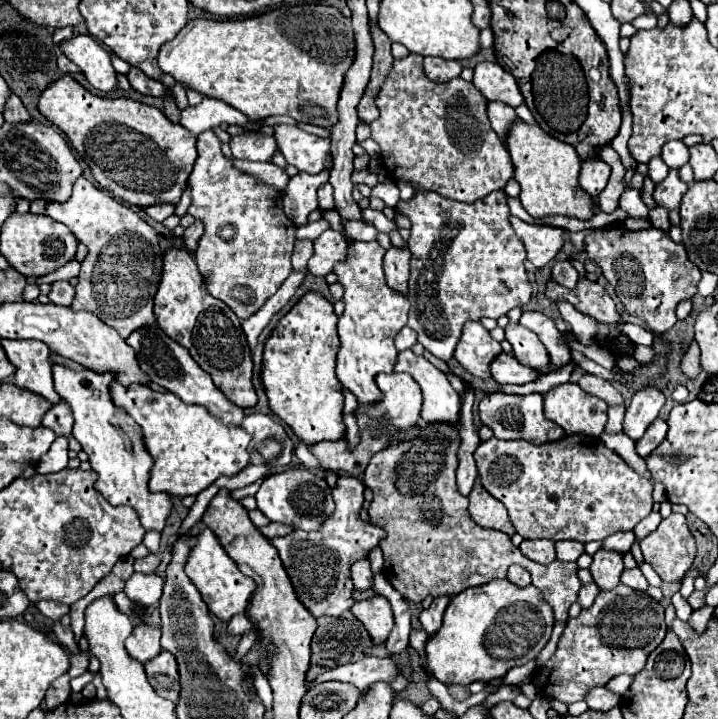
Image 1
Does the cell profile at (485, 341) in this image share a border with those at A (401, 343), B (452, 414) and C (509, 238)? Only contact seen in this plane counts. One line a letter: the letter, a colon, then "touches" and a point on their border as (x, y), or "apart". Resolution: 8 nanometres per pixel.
A: apart
B: apart
C: touches (461, 334)

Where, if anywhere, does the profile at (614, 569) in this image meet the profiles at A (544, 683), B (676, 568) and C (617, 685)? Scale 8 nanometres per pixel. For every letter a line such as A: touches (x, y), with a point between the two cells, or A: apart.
A: touches (612, 588)
B: apart
C: apart

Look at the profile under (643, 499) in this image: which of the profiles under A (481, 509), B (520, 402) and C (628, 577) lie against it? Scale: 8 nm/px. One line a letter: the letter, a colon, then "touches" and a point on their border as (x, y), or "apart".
A: touches (500, 501)
B: touches (528, 440)
C: apart

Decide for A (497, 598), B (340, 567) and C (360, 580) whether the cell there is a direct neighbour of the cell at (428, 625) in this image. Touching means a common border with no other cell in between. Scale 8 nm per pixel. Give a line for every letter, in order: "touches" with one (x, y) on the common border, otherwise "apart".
A: touches (442, 618)
B: apart
C: apart

